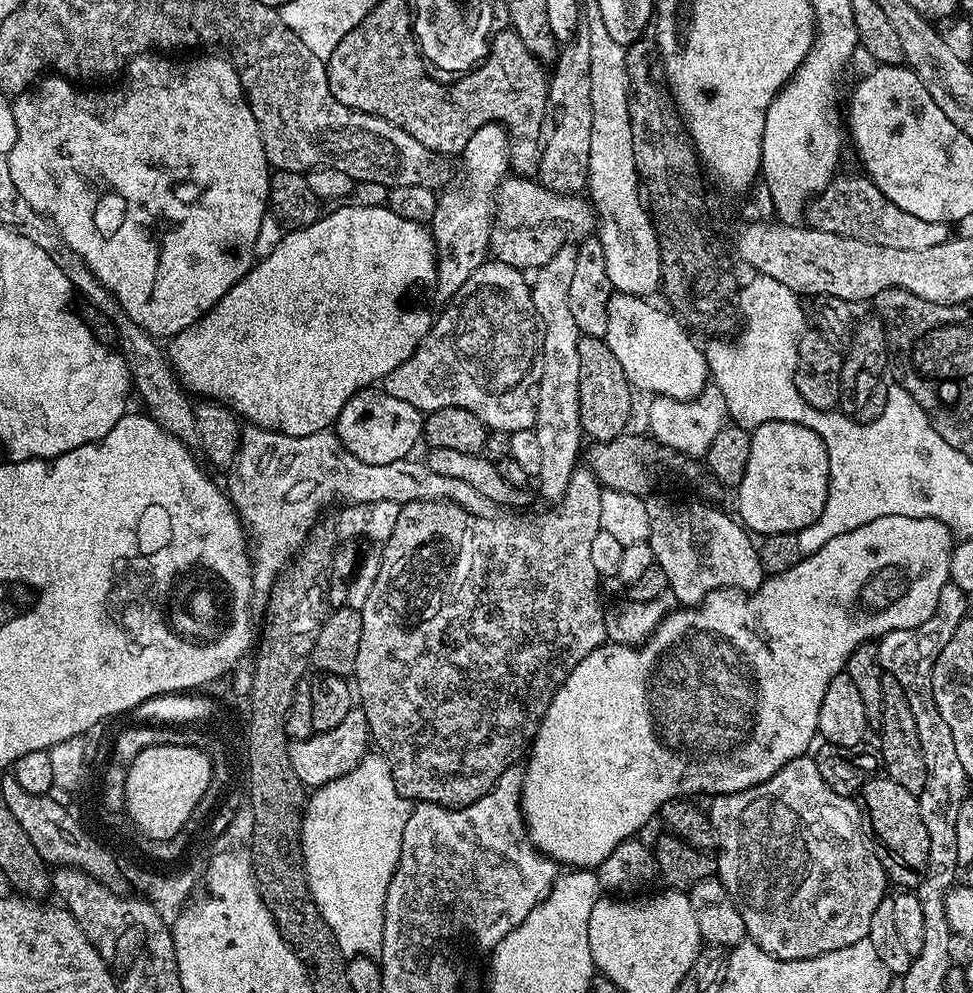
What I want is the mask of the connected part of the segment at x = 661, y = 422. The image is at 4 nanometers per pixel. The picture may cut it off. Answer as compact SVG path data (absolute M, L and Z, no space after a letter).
M706 388L693 400L672 400L666 397L657 397L654 402L654 406L650 406L646 410L649 435L661 447L674 449L679 455L689 459L691 457L703 459L707 455L711 442L714 442L721 430L728 426L730 420L725 399L722 398L722 394L717 388Z

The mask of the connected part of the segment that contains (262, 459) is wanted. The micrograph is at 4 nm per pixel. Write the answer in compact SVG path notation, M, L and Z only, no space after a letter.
M248 426L241 431L240 445L238 446L238 454L232 462L230 471L227 473L228 484L226 483L226 491L229 500L236 508L236 513L240 515L240 521L243 522L247 535L249 537L256 536L250 544L250 555L252 557L252 590L257 597L267 597L285 567L292 563L294 557L304 547L308 533L316 527L316 521L321 519L322 512L320 508L324 508L327 504L336 504L335 506L343 506L346 504L357 504L358 502L382 502L389 500L395 504L409 504L415 500L447 500L456 504L460 508L465 508L470 514L475 516L491 516L494 512L494 506L486 498L482 498L482 494L478 494L478 490L474 490L474 486L469 486L467 482L461 482L459 478L442 478L442 474L434 474L434 470L430 470L427 463L416 461L416 458L406 460L395 460L394 462L386 462L385 464L371 464L370 462L362 462L358 458L354 458L354 454L350 454L350 450L346 450L346 446L336 437L335 431L329 430L319 432L318 434L306 434L305 436L291 436L285 432L272 432L268 428L258 428Z

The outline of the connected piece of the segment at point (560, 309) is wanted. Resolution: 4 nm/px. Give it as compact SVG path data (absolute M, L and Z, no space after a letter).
M572 246L558 250L558 254L554 254L554 258L550 258L550 262L546 262L540 268L535 269L530 280L534 310L538 310L540 321L544 324L543 370L542 378L539 380L535 422L532 427L541 449L541 469L536 480L537 483L540 483L540 492L543 498L550 500L552 504L559 503L559 500L565 496L566 487L569 486L573 470L579 463L578 454L582 440L584 441L580 418L580 359L578 358L578 342L582 333L578 330L578 322L574 322L570 310L570 282L574 279L576 254L577 249Z

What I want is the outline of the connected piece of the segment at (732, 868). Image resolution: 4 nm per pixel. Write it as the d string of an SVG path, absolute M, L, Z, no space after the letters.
M805 754L786 762L786 766L782 766L782 770L778 770L778 774L766 778L766 782L762 782L758 786L750 786L746 790L734 794L713 796L709 804L712 805L707 805L706 811L714 826L716 848L718 849L715 853L716 876L722 882L722 886L726 886L734 906L738 906L738 914L742 914L747 939L757 944L762 950L766 950L766 954L779 960L814 958L822 954L830 954L834 950L842 950L846 946L854 946L854 942L868 939L870 922L874 919L874 910L878 910L878 906L889 895L888 872L884 869L879 854L872 849L873 841L866 831L861 805L851 796L843 796L830 790L830 786L826 786L826 782L822 778L822 774L818 774L818 766L811 755Z

